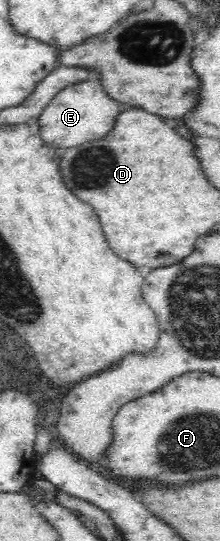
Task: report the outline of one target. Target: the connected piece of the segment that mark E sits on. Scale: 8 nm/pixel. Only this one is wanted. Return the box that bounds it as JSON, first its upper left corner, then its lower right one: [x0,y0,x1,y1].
[38,77,121,148]

